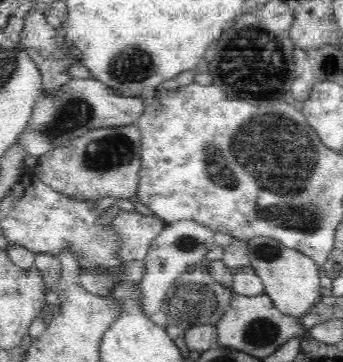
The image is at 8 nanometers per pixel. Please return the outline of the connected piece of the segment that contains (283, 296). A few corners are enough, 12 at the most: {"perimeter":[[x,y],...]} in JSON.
{"perimeter":[[271,237],[246,253],[263,292],[301,320],[320,299],[321,269]]}

